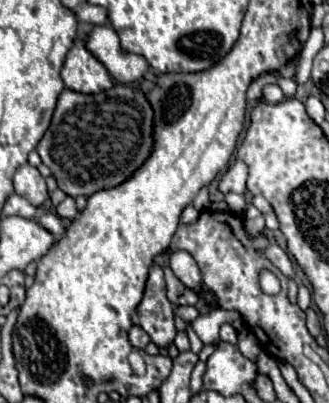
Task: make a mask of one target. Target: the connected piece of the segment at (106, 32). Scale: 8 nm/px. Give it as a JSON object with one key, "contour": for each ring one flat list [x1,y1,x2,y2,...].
{"contour":[[98,25,86,39,86,47,106,65,110,75,120,83,134,83,148,71,148,61,142,55,122,51,120,39,112,25]]}

